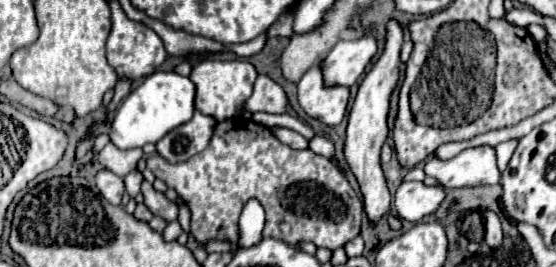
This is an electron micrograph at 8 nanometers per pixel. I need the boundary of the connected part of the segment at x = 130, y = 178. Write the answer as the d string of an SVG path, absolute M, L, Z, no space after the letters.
M130 172L126 178L124 178L124 184L126 184L126 192L128 196L136 196L140 192L140 184L142 184L142 174L140 172Z

